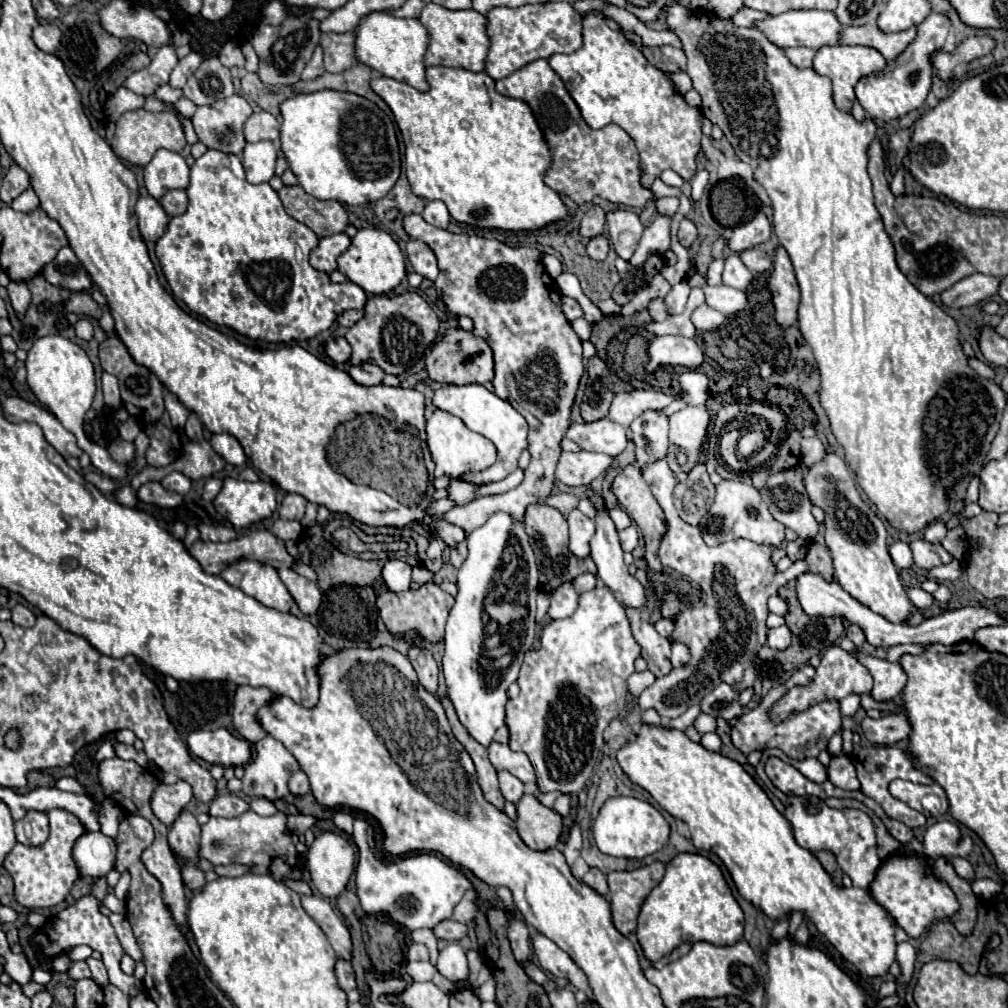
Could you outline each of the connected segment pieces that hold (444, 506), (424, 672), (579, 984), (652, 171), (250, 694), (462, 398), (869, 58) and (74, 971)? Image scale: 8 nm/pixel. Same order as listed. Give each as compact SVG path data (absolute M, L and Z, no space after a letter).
M442 498L442 500L436 500L436 502L432 502L428 508L426 508L426 514L444 514L444 512L448 512L452 508L452 502L448 502L448 498Z
M414 638L410 642L408 660L414 666L414 670L420 678L420 684L426 686L426 690L430 690L432 694L436 694L436 690L438 690L438 666L436 666L436 660L432 656L432 650L426 648L420 638Z
M534 932L530 940L532 940L534 954L540 960L542 970L548 970L550 974L554 974L558 978L570 980L578 990L584 990L588 994L588 998L594 1000L592 992L588 990L588 980L584 978L584 974L580 974L580 968L572 962L572 958L568 958L568 954L564 950L560 950L550 938L546 938L540 932Z
M584 16L582 38L584 44L576 52L554 54L548 64L562 78L586 124L590 128L618 124L636 142L644 186L650 188L654 178L666 168L690 180L696 174L696 156L702 140L700 110L688 106L668 74L648 64L644 54L622 32L608 28L600 16Z
M238 686L235 691L232 723L234 728L240 732L242 738L246 738L248 742L258 742L266 736L266 732L262 730L262 726L256 722L256 710L264 704L268 704L274 698L272 690L258 686Z
M448 384L440 390L434 392L434 406L440 410L446 410L454 416L458 416L472 432L478 432L482 436L486 436L492 444L496 444L498 448L498 460L494 466L490 466L488 470L482 470L478 474L464 474L462 478L466 482L474 482L474 484L488 484L488 482L496 482L506 478L512 470L518 468L518 458L520 452L528 446L526 442L526 434L528 434L528 424L524 420L524 416L514 410L514 406L502 398L498 398L494 392L486 390L482 384L464 384L464 386L456 386L456 384Z
M822 46L814 56L812 70L828 76L832 80L832 98L836 106L842 112L852 112L852 98L854 98L854 86L860 80L860 76L868 76L872 72L884 70L886 60L878 50L872 50L868 46Z
M74 962L72 966L70 966L70 978L74 978L74 980L80 980L80 978L88 978L90 976L90 968L88 968L88 964L86 962Z

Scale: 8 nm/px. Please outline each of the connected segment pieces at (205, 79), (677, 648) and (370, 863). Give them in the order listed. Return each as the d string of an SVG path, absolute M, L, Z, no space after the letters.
M206 58L198 66L198 70L188 78L182 92L198 106L212 104L234 94L232 74L226 66L220 64L218 58Z
M672 642L672 658L670 658L672 664L686 664L688 662L688 654L690 654L688 646L684 646L680 642Z
M356 818L352 840L358 846L358 864L356 864L356 894L364 914L384 914L394 924L406 930L432 928L438 922L450 918L454 906L460 902L464 892L472 884L462 876L460 870L448 866L436 854L410 854L396 860L376 858L376 842L372 826Z

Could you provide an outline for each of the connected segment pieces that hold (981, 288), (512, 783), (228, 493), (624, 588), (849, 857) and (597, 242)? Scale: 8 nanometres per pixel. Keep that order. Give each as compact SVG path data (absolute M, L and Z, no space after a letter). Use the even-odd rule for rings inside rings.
M972 274L968 278L962 278L952 288L944 290L940 294L940 300L948 308L964 308L980 304L982 300L988 300L996 294L1000 284L1000 278L992 278L986 274Z
M500 770L498 778L500 778L500 790L502 790L504 798L516 804L522 798L522 794L524 794L524 784L516 776L506 772L506 770Z
M224 478L220 494L214 498L216 508L224 508L234 528L248 528L276 510L276 490L270 482L244 482Z
M588 490L588 500L592 502L592 506L596 508L596 516L594 516L594 522L596 522L596 532L590 540L590 556L592 560L596 562L598 566L598 578L612 590L612 594L624 602L626 606L632 606L632 608L642 608L646 604L646 590L644 586L628 572L624 560L622 560L622 548L620 548L620 538L618 538L618 532L616 532L616 526L608 514L608 508L604 504L604 498L596 492L596 490Z
M774 790L774 794L784 804L784 816L792 822L794 838L802 848L810 852L830 850L838 860L838 866L852 878L856 888L870 888L882 860L876 854L876 836L868 814L860 810L828 808L826 802L816 796L788 796L780 790Z
M598 236L598 238L592 238L588 244L586 244L586 254L594 260L604 260L606 254L608 254L610 246L608 246L608 240L604 236Z

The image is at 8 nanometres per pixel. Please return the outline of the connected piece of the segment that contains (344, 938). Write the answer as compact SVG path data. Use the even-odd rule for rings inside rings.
M300 896L300 898L302 898L302 908L324 930L324 934L328 936L338 958L350 960L352 958L350 932L348 932L344 920L334 912L330 902L326 902L324 898L318 898L318 896Z

